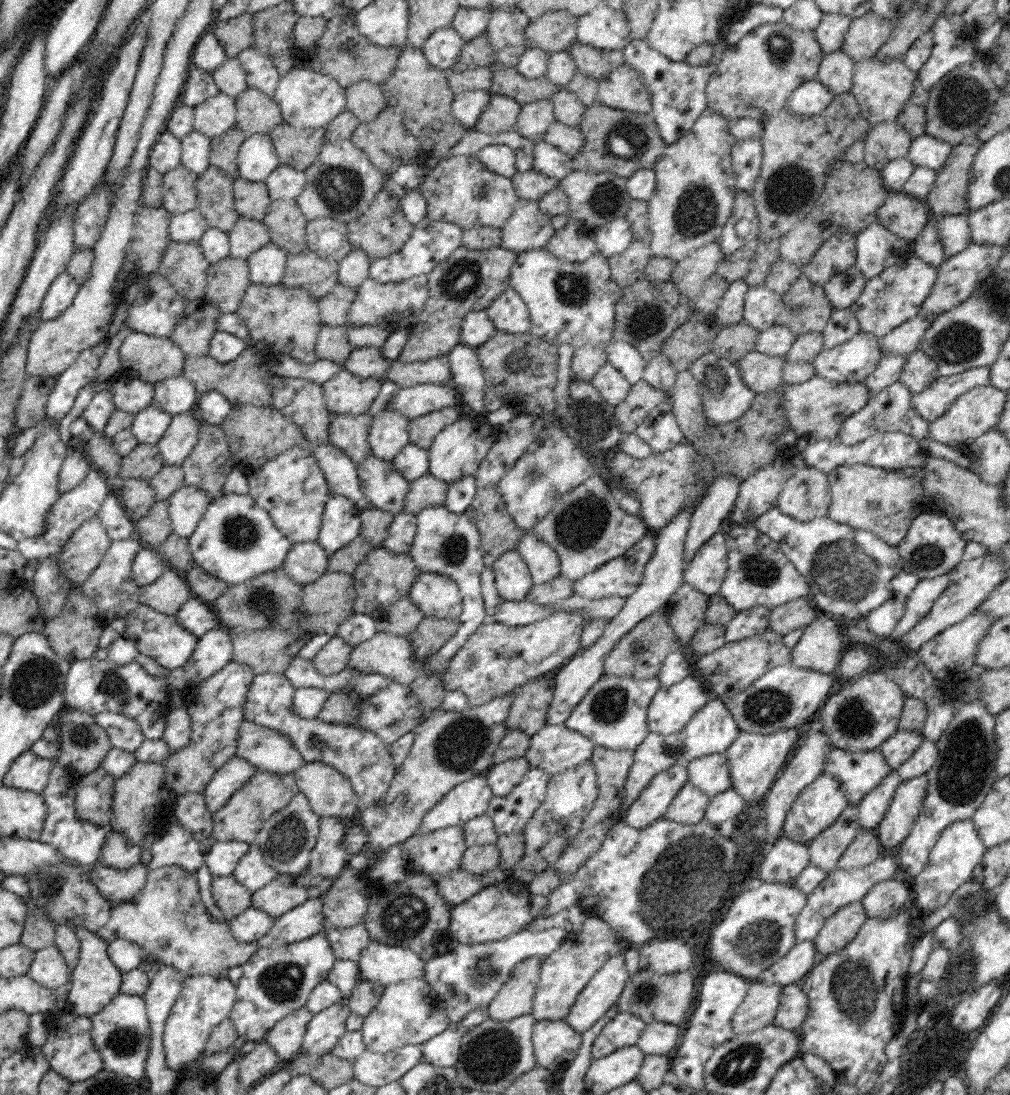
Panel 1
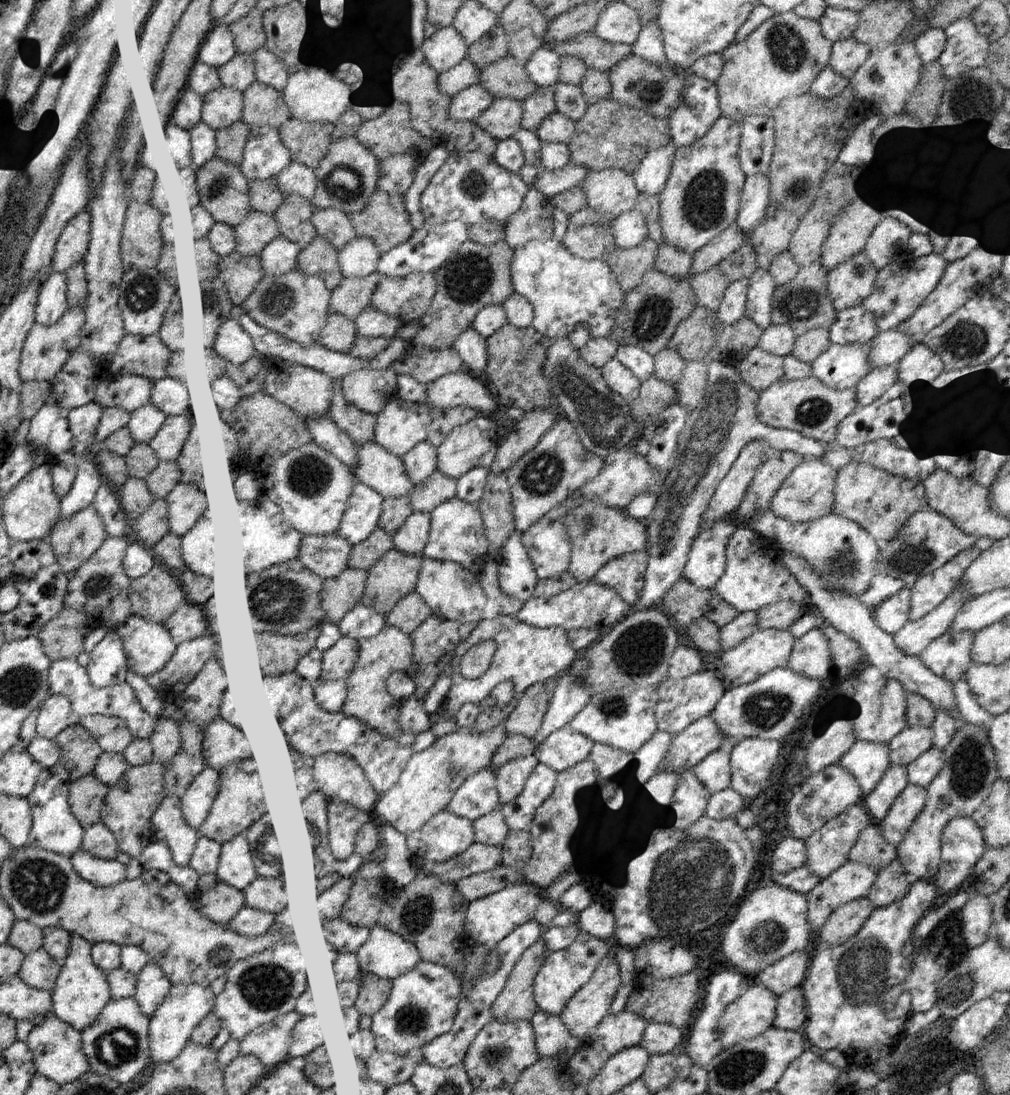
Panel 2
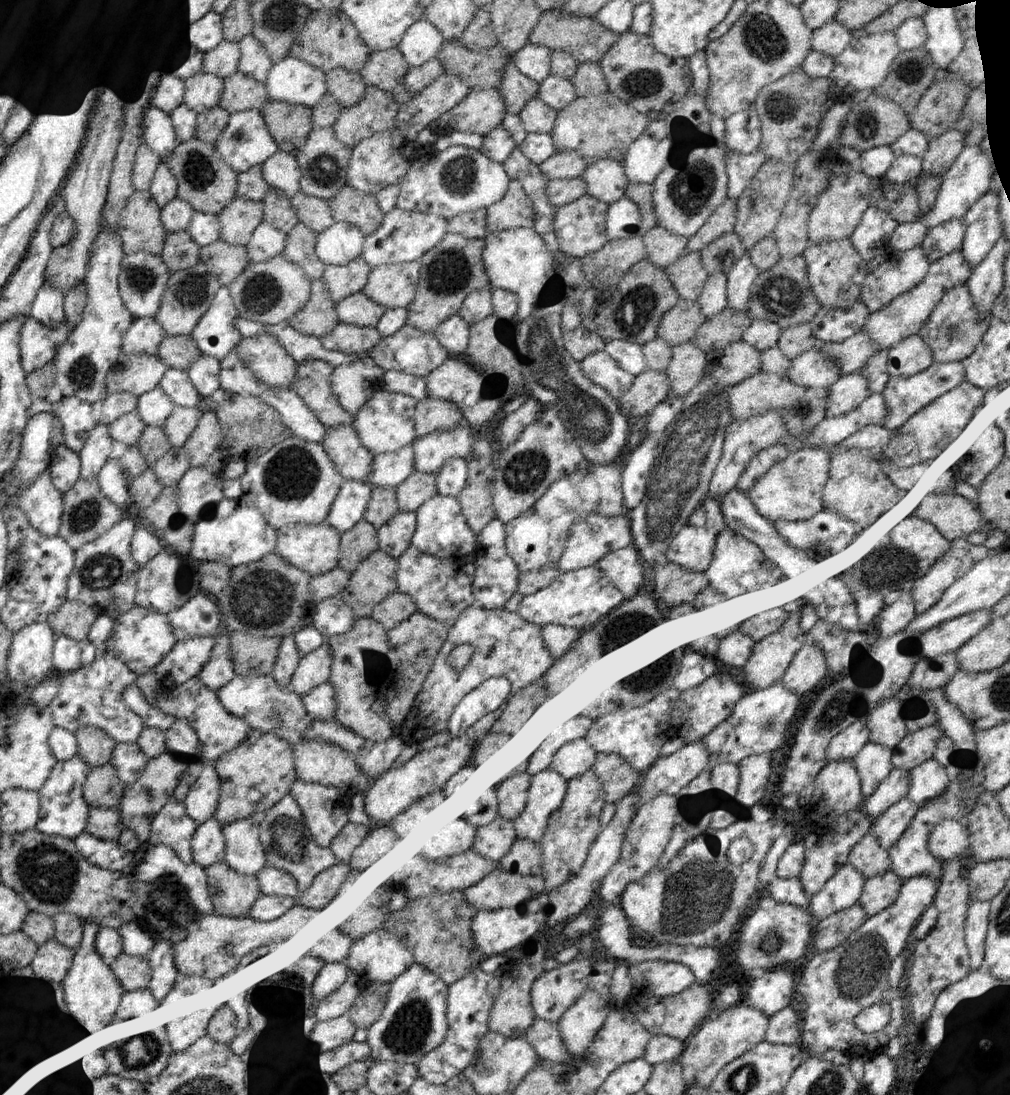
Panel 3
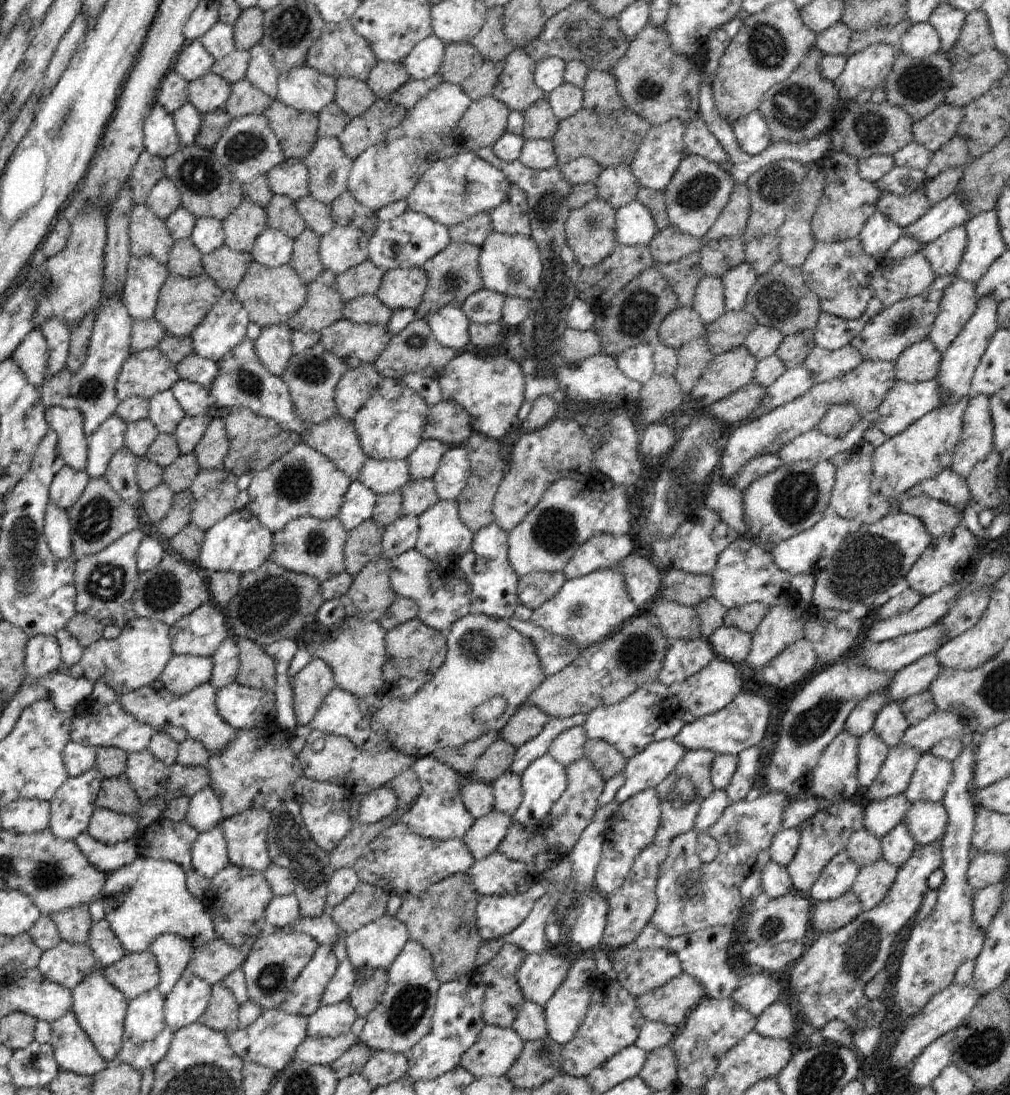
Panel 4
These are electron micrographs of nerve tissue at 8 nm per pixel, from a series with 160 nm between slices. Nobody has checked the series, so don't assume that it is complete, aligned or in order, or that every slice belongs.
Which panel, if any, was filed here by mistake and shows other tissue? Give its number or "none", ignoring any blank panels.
none

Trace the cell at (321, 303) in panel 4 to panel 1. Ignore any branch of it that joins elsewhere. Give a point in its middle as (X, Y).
(332, 344)

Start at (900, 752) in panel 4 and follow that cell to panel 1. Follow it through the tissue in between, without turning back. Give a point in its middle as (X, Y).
(872, 809)

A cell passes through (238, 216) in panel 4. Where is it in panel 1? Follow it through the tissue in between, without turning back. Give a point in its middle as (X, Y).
(248, 237)

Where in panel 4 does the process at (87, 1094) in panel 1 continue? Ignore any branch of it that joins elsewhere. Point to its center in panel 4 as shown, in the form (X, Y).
(116, 1091)

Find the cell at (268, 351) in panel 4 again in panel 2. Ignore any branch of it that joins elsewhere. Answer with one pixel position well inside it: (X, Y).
(308, 392)

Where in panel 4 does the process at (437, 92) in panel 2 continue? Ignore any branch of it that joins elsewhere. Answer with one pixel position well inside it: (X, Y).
(385, 78)

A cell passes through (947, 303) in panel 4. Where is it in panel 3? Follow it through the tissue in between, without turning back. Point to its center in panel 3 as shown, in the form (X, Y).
(955, 329)

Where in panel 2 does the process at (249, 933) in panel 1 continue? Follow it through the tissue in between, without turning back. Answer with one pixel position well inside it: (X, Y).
(250, 922)

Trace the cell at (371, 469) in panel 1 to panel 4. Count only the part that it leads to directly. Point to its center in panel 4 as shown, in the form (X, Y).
(336, 438)

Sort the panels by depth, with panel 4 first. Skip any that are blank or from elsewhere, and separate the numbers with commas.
4, 3, 2, 1

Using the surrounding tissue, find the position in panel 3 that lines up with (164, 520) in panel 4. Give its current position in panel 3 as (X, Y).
(157, 511)

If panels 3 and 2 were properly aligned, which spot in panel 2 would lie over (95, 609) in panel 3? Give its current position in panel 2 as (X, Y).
(89, 622)

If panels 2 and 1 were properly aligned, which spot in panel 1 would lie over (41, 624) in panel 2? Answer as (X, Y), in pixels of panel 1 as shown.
(54, 621)

